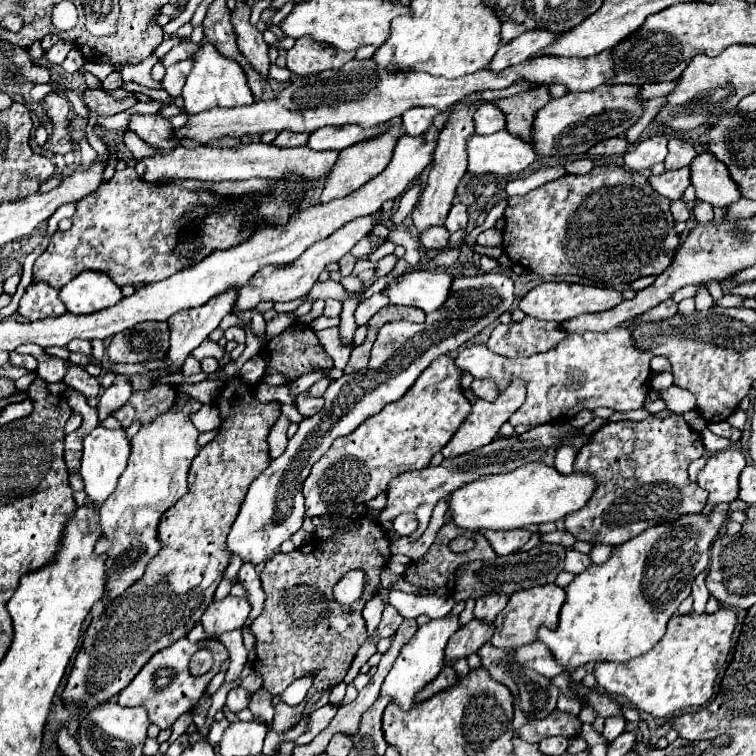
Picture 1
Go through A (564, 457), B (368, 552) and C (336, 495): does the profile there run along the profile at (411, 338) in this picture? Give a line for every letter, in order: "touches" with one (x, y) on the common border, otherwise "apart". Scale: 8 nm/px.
A: apart
B: touches (272, 556)
C: touches (356, 428)

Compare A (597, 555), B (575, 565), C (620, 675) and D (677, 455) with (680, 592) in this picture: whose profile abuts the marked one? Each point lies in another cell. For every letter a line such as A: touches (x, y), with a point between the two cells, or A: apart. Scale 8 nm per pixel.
A: touches (605, 561)
B: touches (584, 569)
C: touches (645, 652)
D: touches (656, 526)

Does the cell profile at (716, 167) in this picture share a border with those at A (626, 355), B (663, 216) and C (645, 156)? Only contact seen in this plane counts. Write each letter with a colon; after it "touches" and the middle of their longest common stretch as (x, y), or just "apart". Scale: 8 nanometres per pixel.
A: apart
B: apart
C: apart

